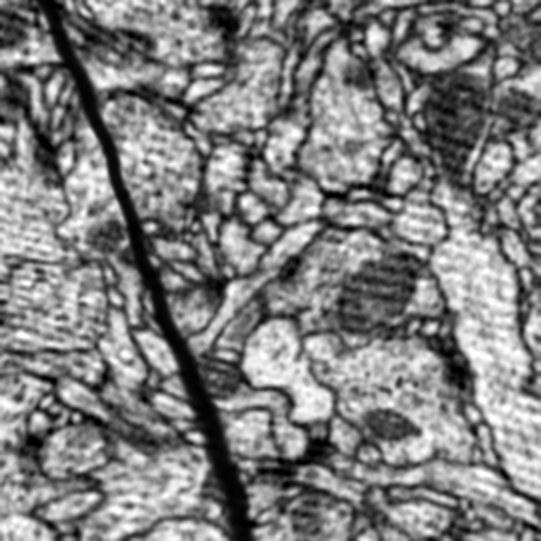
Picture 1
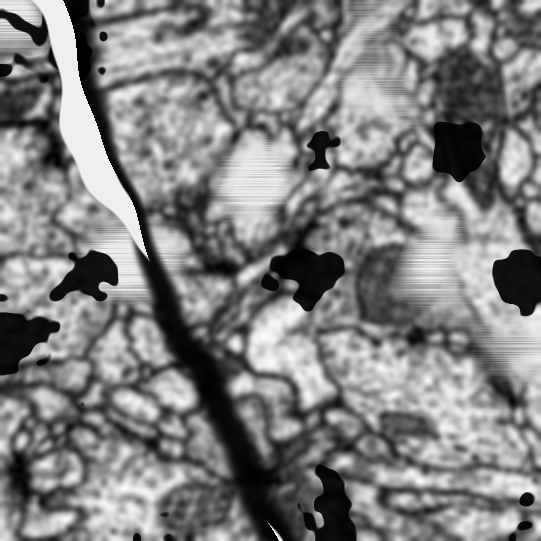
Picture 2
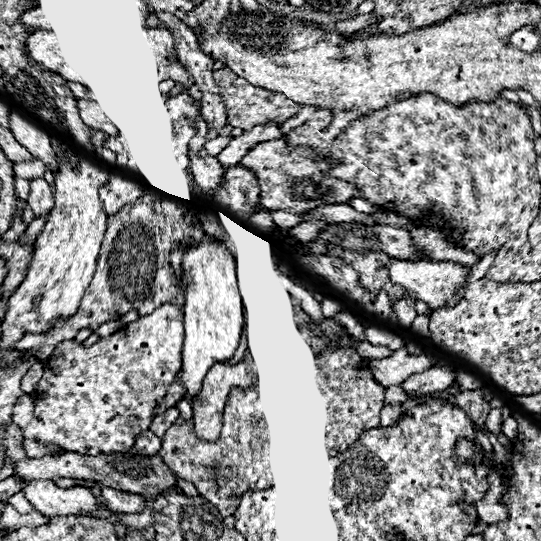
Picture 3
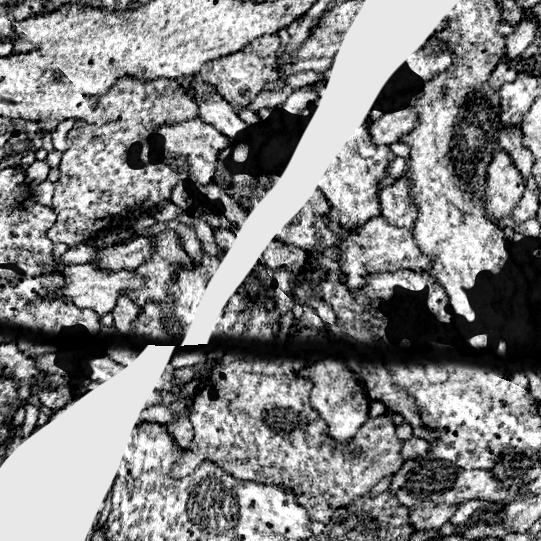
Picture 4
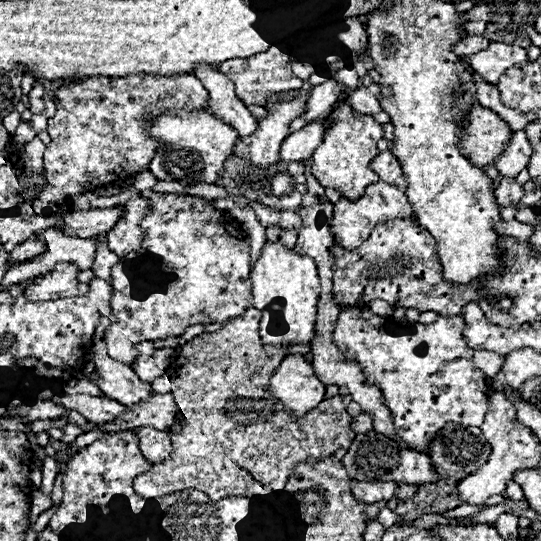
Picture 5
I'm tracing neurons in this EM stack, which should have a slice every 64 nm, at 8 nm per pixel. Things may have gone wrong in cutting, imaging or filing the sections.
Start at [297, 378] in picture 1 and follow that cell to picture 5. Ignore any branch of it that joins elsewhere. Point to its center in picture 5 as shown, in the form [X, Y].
[285, 286]

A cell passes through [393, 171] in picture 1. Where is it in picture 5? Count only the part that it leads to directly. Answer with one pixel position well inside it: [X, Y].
[386, 165]

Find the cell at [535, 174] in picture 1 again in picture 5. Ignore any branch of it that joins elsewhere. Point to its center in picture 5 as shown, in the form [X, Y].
[515, 160]

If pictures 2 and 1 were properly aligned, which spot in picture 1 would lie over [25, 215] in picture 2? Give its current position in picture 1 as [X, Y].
[30, 227]

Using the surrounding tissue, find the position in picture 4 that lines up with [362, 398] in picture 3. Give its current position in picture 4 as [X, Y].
[214, 417]

